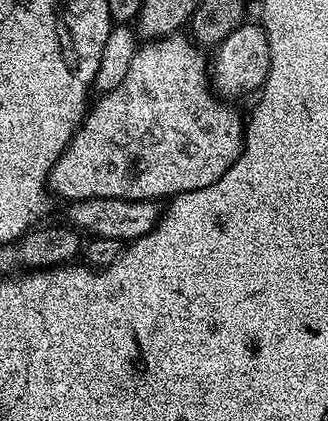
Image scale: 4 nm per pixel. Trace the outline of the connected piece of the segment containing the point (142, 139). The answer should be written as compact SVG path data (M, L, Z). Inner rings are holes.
M185 33L138 46L123 81L119 81L115 89L104 92L101 100L88 108L64 153L54 158L53 172L47 176L52 190L56 194L58 191L65 201L95 197L165 201L219 181L241 156L245 129L243 115L232 107L234 104L211 90L211 67L204 54L206 52Z

